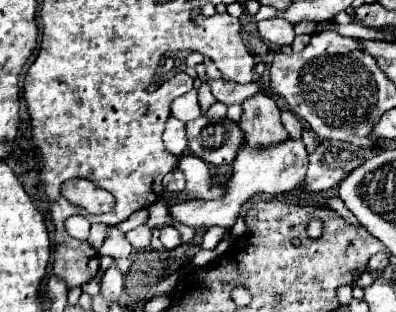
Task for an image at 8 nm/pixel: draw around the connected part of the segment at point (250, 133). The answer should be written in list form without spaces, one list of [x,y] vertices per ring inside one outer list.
[[[258,91],[242,103],[240,127],[242,131],[246,131],[246,147],[270,147],[270,143],[280,143],[288,137],[286,129],[280,123],[280,109],[276,105],[276,99],[264,91]]]

